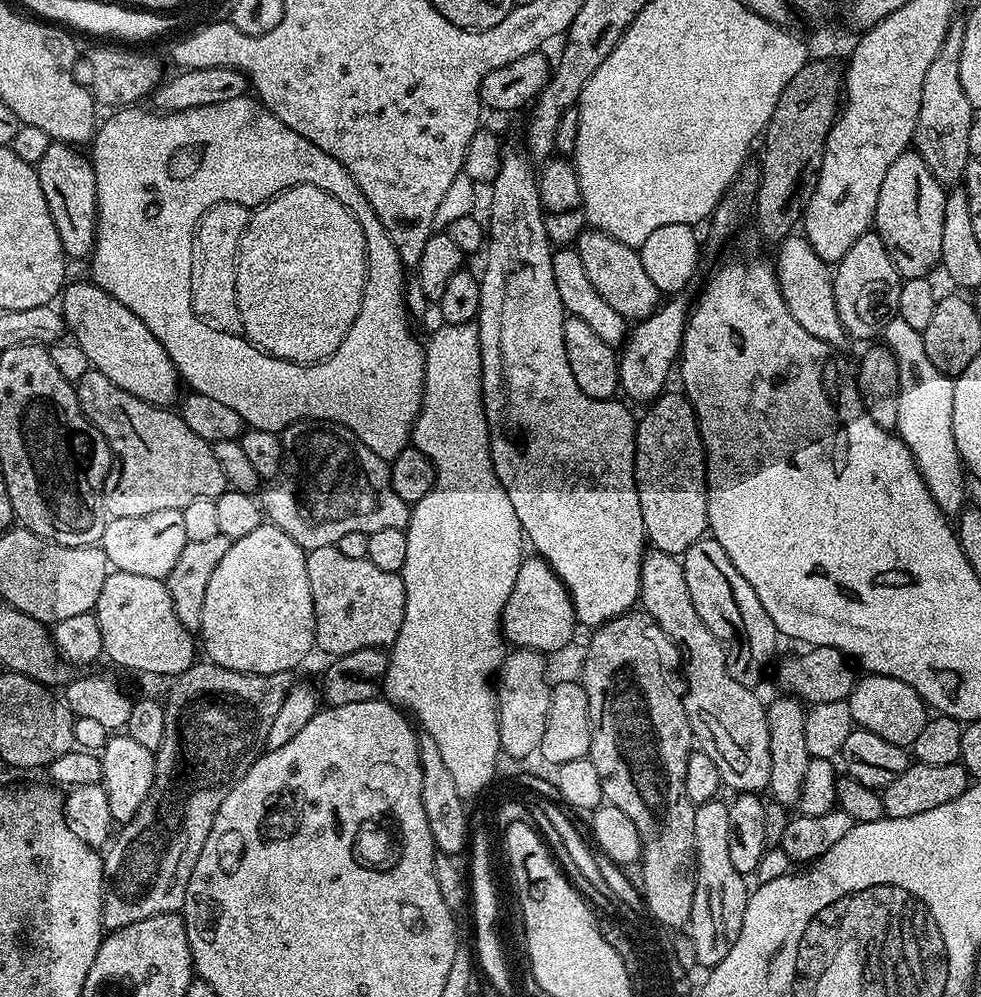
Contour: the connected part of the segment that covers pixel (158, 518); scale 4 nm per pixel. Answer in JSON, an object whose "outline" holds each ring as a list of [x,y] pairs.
{"outline":[[[179,508],[154,510],[154,514],[138,514],[138,518],[109,519],[99,547],[104,549],[109,565],[117,572],[143,574],[145,578],[164,580],[174,570],[174,562],[188,544],[184,519]]]}

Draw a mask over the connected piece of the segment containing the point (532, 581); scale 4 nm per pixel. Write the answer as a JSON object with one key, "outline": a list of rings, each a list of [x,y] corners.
{"outline":[[[529,555],[520,564],[514,590],[504,607],[502,635],[505,641],[516,648],[533,648],[536,652],[551,654],[562,651],[571,642],[576,628],[576,611],[566,586],[545,560]]]}

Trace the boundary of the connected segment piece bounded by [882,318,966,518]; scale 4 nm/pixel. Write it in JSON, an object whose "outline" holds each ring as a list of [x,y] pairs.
{"outline":[[[893,318],[882,333],[882,340],[898,362],[900,397],[898,398],[898,422],[894,429],[914,458],[916,468],[922,474],[934,502],[952,518],[964,511],[964,461],[954,442],[954,380],[930,362],[921,332],[906,322]]]}

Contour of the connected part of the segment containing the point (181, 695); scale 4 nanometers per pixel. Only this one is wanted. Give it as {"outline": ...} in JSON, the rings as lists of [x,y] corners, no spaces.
{"outline":[[[197,662],[191,664],[181,676],[171,681],[172,689],[168,692],[168,700],[163,701],[166,714],[166,734],[162,734],[162,746],[156,748],[156,765],[154,766],[154,782],[148,790],[148,797],[142,802],[132,820],[125,820],[119,825],[120,833],[115,833],[114,839],[107,845],[103,853],[104,861],[104,905],[102,906],[102,918],[105,929],[115,930],[125,928],[134,922],[142,922],[142,918],[154,918],[158,914],[167,912],[180,912],[186,898],[186,886],[190,882],[190,874],[194,874],[194,862],[198,862],[198,854],[202,854],[202,846],[210,834],[210,826],[214,826],[214,818],[218,814],[218,806],[226,802],[226,794],[234,790],[234,786],[244,777],[246,770],[261,755],[263,745],[268,739],[268,727],[278,714],[286,694],[292,689],[294,676],[292,672],[279,672],[278,674],[254,674],[253,672],[235,672],[229,668],[223,668],[211,662]]]}

